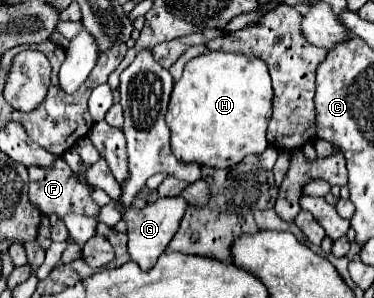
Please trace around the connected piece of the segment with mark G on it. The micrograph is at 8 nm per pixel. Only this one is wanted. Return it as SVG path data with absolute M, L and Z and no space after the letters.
M177 197L177 199L157 199L151 205L145 205L143 209L137 207L123 207L123 221L127 223L127 249L129 249L129 257L131 261L135 261L143 271L151 269L159 255L165 251L165 247L169 245L169 241L173 239L173 235L177 233L177 227L181 223L181 215L185 213L185 199Z

